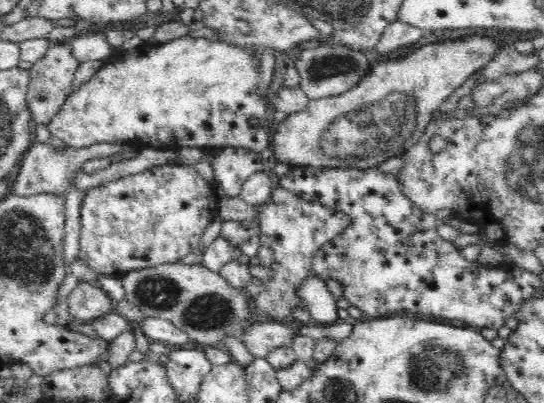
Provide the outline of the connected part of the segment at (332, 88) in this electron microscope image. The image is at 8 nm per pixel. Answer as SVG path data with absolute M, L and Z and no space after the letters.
M321 44L315 49L303 51L299 57L295 57L294 63L300 73L300 86L310 100L317 100L341 95L359 85L359 81L371 71L372 60L373 55L365 52Z

